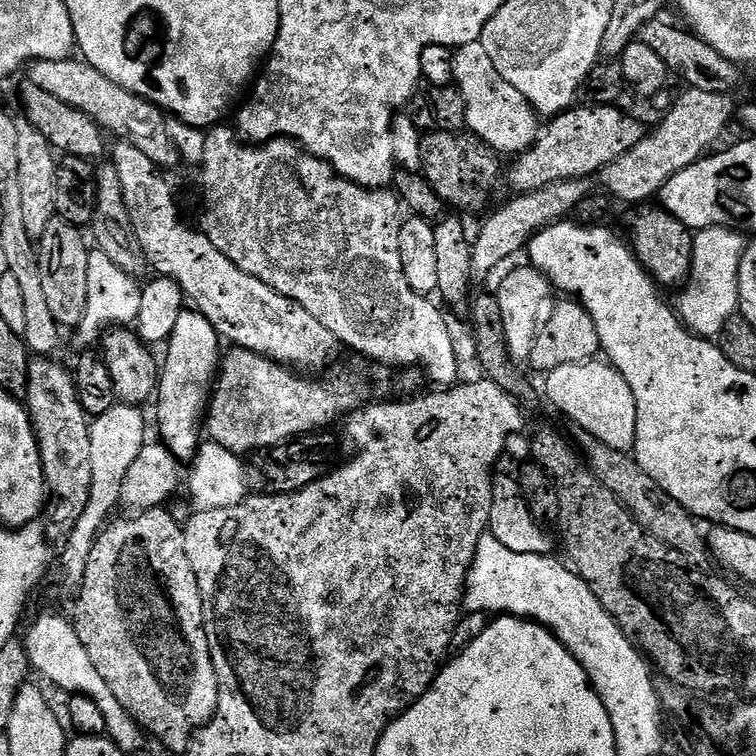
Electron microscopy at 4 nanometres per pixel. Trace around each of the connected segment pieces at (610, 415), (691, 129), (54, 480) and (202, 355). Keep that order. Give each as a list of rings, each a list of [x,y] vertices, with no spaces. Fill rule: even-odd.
[[[597,358],[586,362],[570,362],[570,366],[558,366],[553,372],[547,373],[544,384],[544,392],[548,395],[548,400],[560,412],[565,412],[577,425],[581,432],[588,432],[598,442],[610,446],[610,450],[631,453],[636,446],[636,435],[638,434],[638,406],[634,402],[634,394],[622,378],[622,374],[617,368]]]
[[[688,88],[684,90],[681,96],[677,95],[672,101],[672,108],[668,112],[663,113],[659,117],[660,125],[656,129],[649,131],[643,138],[642,142],[638,142],[638,146],[634,146],[634,150],[630,150],[626,154],[622,154],[622,158],[618,158],[614,162],[610,162],[610,166],[606,166],[598,173],[598,181],[605,193],[613,201],[621,200],[624,204],[632,204],[631,206],[640,206],[657,195],[660,189],[664,187],[664,183],[670,178],[674,178],[674,174],[678,174],[682,170],[686,170],[686,166],[696,163],[713,147],[712,143],[723,134],[728,128],[728,123],[733,122],[738,112],[738,104],[732,101],[733,97],[725,93],[714,93],[710,90],[698,90],[697,88]]]
[[[33,357],[28,366],[24,404],[31,418],[43,460],[43,474],[48,501],[42,518],[44,535],[49,541],[67,539],[86,503],[89,502],[93,470],[89,430],[90,418],[77,398],[75,375],[51,357]]]
[[[185,310],[180,313],[171,336],[166,341],[168,357],[163,357],[160,369],[160,386],[156,416],[160,419],[160,436],[170,451],[181,462],[195,461],[202,443],[202,421],[206,416],[206,405],[213,395],[214,385],[222,361],[222,337],[199,310]]]

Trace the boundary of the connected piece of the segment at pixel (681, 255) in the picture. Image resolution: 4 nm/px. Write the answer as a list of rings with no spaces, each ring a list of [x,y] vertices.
[[[640,206],[628,220],[627,239],[632,251],[640,260],[643,268],[652,275],[657,285],[665,289],[680,290],[692,278],[692,263],[694,262],[694,232],[689,225],[684,224],[674,214],[670,214],[663,206]]]

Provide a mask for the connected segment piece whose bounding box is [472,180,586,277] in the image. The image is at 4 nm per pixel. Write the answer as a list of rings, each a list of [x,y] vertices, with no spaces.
[[[563,180],[542,186],[542,190],[534,192],[524,192],[513,195],[509,204],[504,204],[484,225],[480,228],[480,233],[475,233],[472,242],[472,270],[477,277],[488,276],[499,264],[504,264],[515,252],[523,253],[527,249],[528,243],[535,238],[543,228],[549,228],[551,224],[556,224],[560,220],[571,217],[575,213],[576,207],[584,201],[586,195],[584,180]]]

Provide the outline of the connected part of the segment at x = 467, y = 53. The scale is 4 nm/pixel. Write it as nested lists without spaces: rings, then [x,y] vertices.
[[[479,41],[457,49],[455,83],[466,102],[467,129],[482,138],[498,154],[517,156],[535,142],[542,130],[539,115],[527,98],[502,78],[490,54]]]

